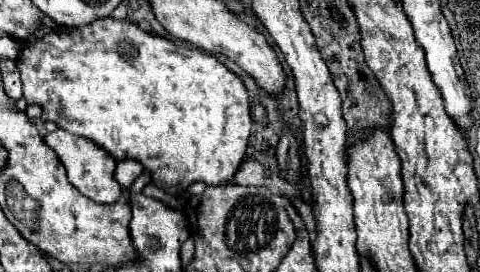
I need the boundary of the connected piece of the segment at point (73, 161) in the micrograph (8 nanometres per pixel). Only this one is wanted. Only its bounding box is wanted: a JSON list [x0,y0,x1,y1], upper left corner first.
[45,129,121,203]

